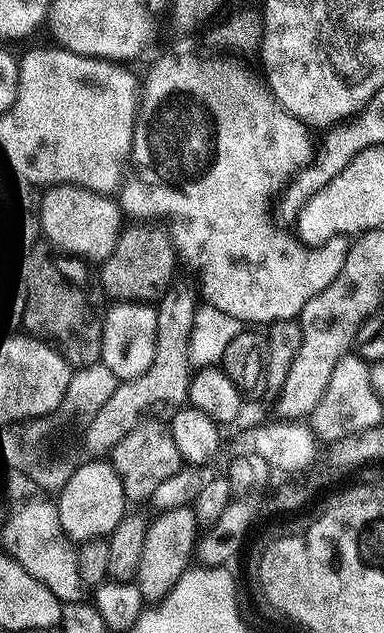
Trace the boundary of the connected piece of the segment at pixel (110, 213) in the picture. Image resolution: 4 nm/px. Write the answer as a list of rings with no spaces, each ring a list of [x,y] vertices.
[[[52,185],[44,193],[47,194],[43,202],[37,205],[42,236],[56,250],[99,263],[106,259],[113,247],[117,247],[119,234],[125,228],[125,214],[114,196],[94,193],[80,185]]]

